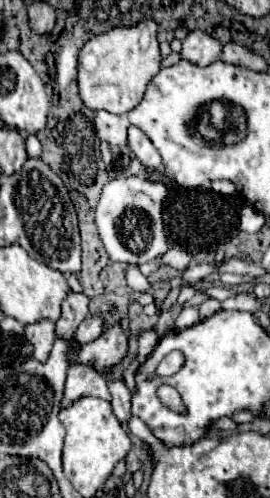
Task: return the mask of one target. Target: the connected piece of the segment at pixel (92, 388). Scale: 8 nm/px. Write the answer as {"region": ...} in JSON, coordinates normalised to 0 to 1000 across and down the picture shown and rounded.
{"region":[[[263,727],[256,743],[248,743],[248,771],[241,771],[241,795],[233,795],[226,815],[241,819],[300,795],[359,795],[359,799],[389,799],[404,807],[396,767],[344,735],[322,735],[300,727]]]}

